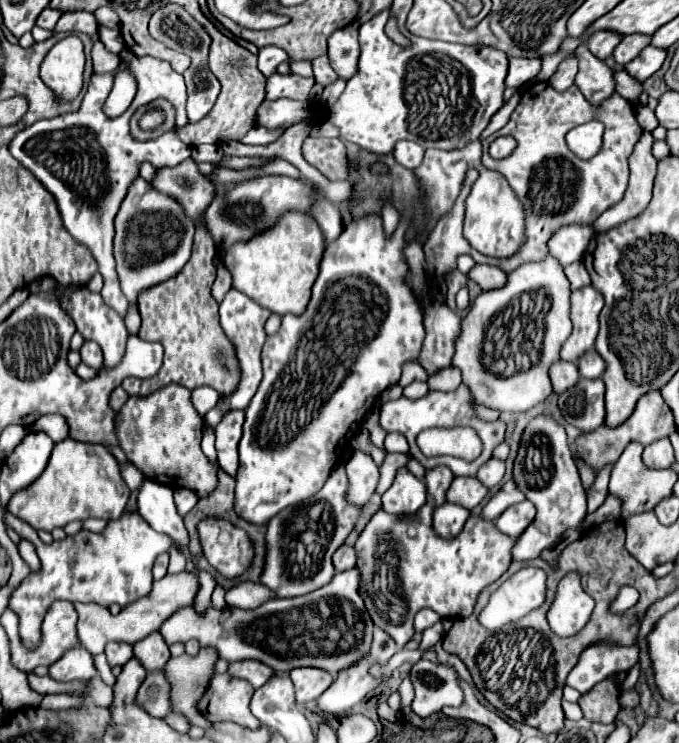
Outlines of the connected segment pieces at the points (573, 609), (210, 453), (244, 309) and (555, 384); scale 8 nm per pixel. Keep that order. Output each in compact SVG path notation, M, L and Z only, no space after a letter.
M570 572L558 584L554 602L548 610L548 624L550 630L558 636L574 636L580 632L588 622L594 610L594 600L582 590L580 576Z
M204 428L204 438L202 438L202 450L204 450L204 454L208 456L208 460L210 460L212 464L216 464L218 454L216 454L216 448L214 448L214 434L210 434L210 430L206 432L206 428Z
M230 288L230 292L226 294L226 298L222 300L220 304L220 324L224 328L224 332L228 334L228 338L236 344L236 354L238 354L238 360L240 360L240 366L242 366L242 380L236 388L234 394L230 396L224 396L216 408L212 408L204 420L206 420L206 426L208 428L216 428L218 426L218 420L230 412L230 410L244 410L246 404L250 404L250 400L254 398L254 392L258 390L258 384L262 380L262 364L260 364L260 352L262 352L262 346L264 346L264 340L266 340L266 334L264 334L264 324L268 320L270 312L266 308L262 308L256 300L250 300L244 292L236 292L236 288Z
M558 360L552 368L550 368L550 380L552 380L552 388L554 392L566 392L566 388L572 388L578 382L580 374L578 374L578 366L574 362L564 362Z

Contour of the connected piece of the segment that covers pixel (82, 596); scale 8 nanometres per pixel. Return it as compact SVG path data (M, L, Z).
M10 514L8 522L24 540L36 546L36 554L42 562L42 572L26 576L8 602L8 606L20 616L20 636L28 648L40 642L42 618L46 608L56 600L96 602L100 606L118 604L124 608L146 596L152 588L154 560L172 546L168 536L154 532L138 514L124 514L118 520L112 520L100 534L80 530L76 536L66 536L60 542L54 540L50 546L38 538L32 526L26 526L26 522L16 516Z

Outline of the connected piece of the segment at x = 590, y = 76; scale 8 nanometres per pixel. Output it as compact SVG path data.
M586 46L576 48L576 56L580 58L580 72L576 76L576 86L590 100L590 104L598 106L602 100L608 100L616 90L614 68L610 68L604 60L598 60Z

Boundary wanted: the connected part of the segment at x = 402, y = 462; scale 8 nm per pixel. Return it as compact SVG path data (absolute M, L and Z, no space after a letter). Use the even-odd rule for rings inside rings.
M386 454L386 460L380 466L380 482L378 482L378 488L372 498L381 499L382 492L386 492L386 488L390 488L390 484L394 482L398 468L404 468L408 464L408 460L410 460L408 454Z

